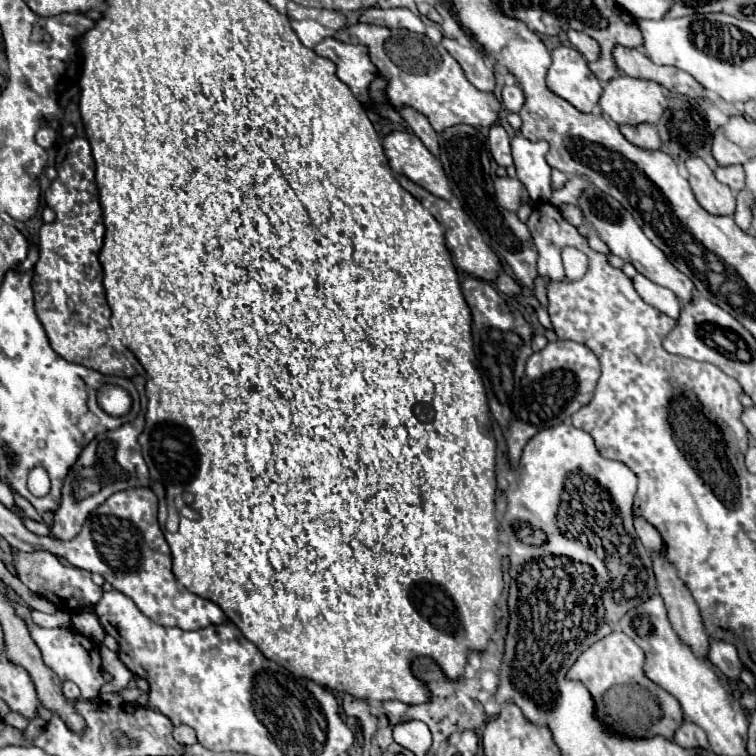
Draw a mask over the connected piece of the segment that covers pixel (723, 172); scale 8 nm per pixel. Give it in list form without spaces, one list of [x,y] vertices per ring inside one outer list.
[[[730,165],[730,167],[716,167],[714,175],[720,183],[728,185],[732,191],[744,189],[744,169],[742,165]]]

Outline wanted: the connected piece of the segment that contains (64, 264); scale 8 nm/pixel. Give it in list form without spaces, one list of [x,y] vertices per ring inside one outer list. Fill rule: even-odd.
[[[86,137],[64,141],[56,153],[56,177],[46,191],[46,203],[56,213],[54,223],[40,229],[40,259],[32,275],[34,305],[40,323],[50,335],[52,349],[70,363],[84,365],[104,375],[136,377],[144,375],[138,359],[124,347],[114,347],[108,335],[110,307],[102,285],[102,265],[96,257],[104,243],[102,207],[94,181],[94,159]]]

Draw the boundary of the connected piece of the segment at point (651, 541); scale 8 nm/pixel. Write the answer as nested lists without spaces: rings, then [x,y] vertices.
[[[634,516],[634,529],[636,529],[636,533],[638,533],[638,537],[640,537],[640,541],[644,543],[646,549],[656,551],[656,553],[664,553],[666,551],[660,533],[648,521],[644,521],[640,516]]]

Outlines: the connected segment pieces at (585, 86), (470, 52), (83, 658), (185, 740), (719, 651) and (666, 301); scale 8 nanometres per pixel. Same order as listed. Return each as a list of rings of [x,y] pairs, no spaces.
[[[564,45],[552,51],[546,85],[582,113],[590,113],[602,95],[602,83],[588,69],[588,61],[576,49]]]
[[[444,37],[442,39],[444,49],[460,63],[462,71],[466,73],[468,81],[482,89],[482,91],[494,91],[496,79],[494,79],[494,69],[484,61],[484,57],[470,45],[460,45],[456,39]]]
[[[26,619],[26,627],[28,627],[32,639],[36,641],[36,645],[42,651],[44,663],[62,681],[74,681],[80,687],[84,699],[96,699],[100,687],[104,685],[102,663],[98,651],[84,649],[84,645],[78,641],[78,635],[74,631],[66,631],[66,629],[44,629],[44,627],[38,627],[32,619]]]
[[[180,725],[180,727],[174,727],[174,739],[180,745],[192,745],[192,743],[196,743],[196,733],[192,731],[192,727]]]
[[[708,637],[710,645],[708,645],[708,659],[730,679],[738,679],[740,671],[742,671],[742,663],[738,659],[738,651],[736,647],[732,647],[732,643],[724,643],[720,639],[712,639]]]
[[[640,273],[634,277],[634,289],[638,291],[638,295],[648,305],[652,305],[654,309],[658,309],[660,313],[664,313],[664,315],[668,315],[672,319],[678,319],[678,315],[680,315],[680,301],[676,299],[676,295],[670,289],[652,283],[650,279],[646,279]]]

